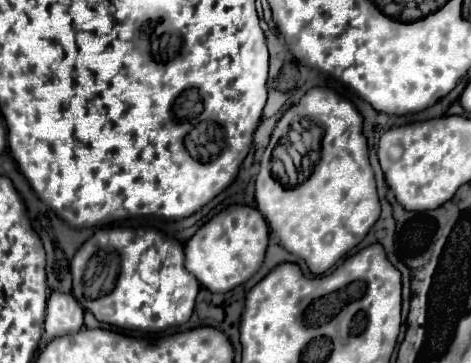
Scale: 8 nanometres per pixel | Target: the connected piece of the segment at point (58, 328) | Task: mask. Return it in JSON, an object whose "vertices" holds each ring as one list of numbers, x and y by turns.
{"vertices":[[52,292,48,298,46,320,44,320,46,338,52,340,64,334,78,332,84,326,82,318,84,318,84,308,72,294]]}

